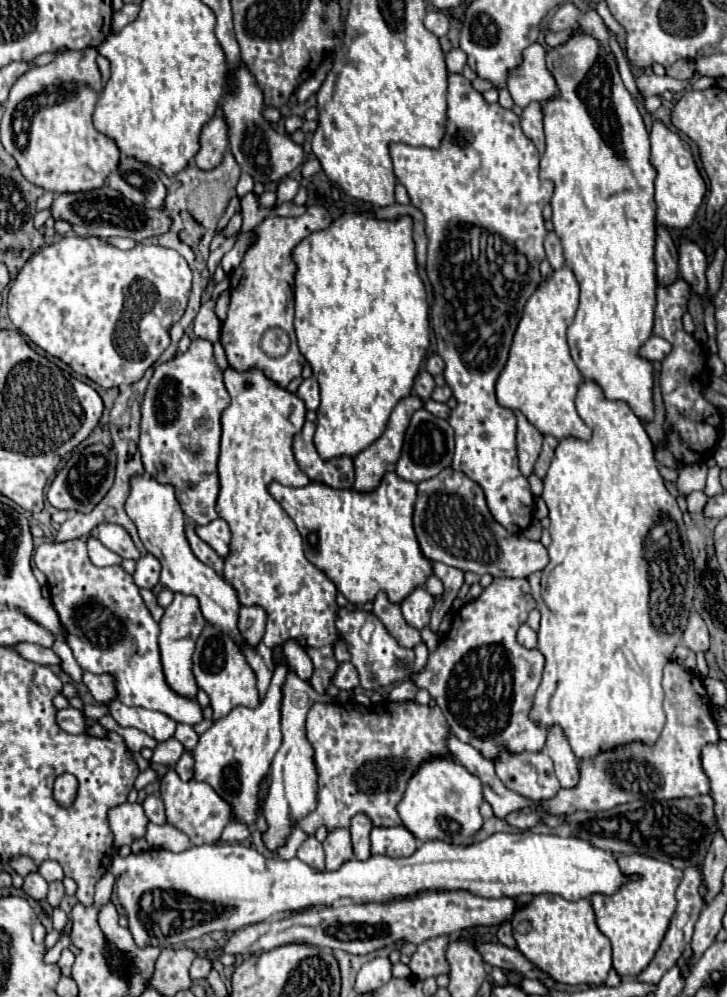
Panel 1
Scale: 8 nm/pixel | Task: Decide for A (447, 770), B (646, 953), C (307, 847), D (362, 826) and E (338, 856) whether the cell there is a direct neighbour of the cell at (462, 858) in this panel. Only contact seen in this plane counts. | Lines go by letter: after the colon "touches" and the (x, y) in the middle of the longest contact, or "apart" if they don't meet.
A: touches (447, 841)
B: touches (620, 886)
C: touches (308, 864)
D: touches (361, 859)
E: touches (340, 866)

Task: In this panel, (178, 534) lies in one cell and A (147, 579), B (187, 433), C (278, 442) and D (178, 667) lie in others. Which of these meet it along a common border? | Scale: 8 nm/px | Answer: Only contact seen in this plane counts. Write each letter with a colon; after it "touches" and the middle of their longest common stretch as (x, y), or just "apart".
A: touches (160, 564)
B: touches (174, 492)
C: touches (234, 589)
D: touches (197, 600)

